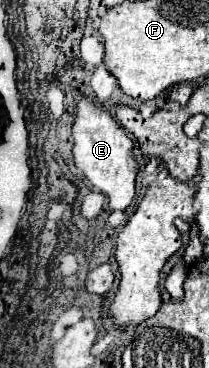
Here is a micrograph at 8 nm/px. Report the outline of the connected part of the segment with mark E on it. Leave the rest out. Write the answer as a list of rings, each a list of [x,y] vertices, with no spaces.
[[[85,97],[79,101],[79,111],[73,123],[73,159],[85,179],[109,199],[109,211],[125,211],[135,197],[135,177],[139,167],[131,147],[135,147],[133,141],[109,111],[99,109],[99,105]]]

